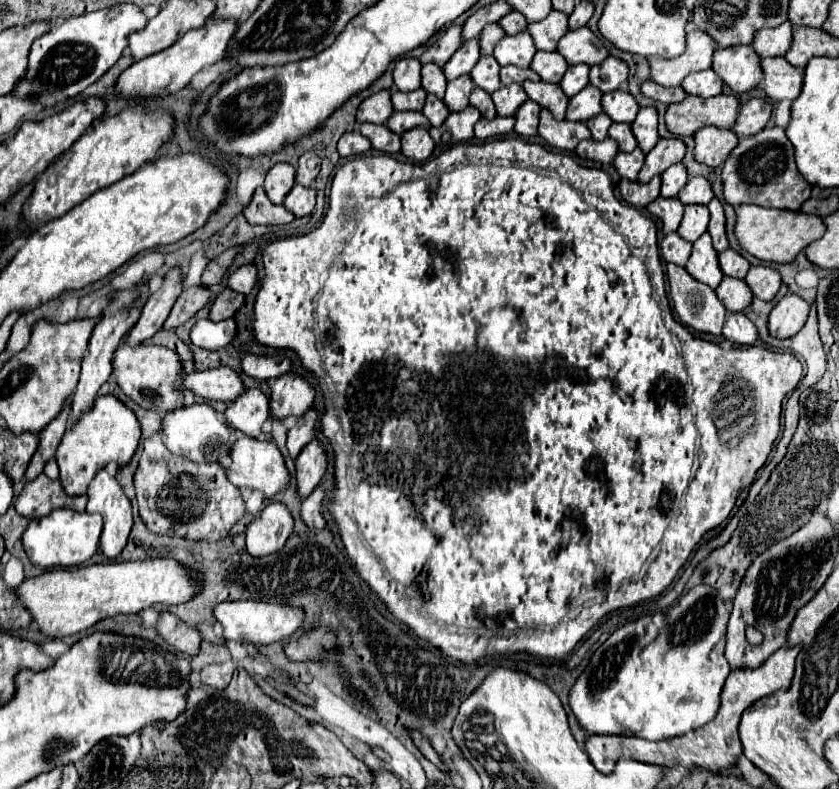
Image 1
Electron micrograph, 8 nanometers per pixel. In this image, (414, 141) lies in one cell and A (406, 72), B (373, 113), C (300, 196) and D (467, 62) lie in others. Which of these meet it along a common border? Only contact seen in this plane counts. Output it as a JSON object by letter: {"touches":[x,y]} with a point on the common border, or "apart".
{"A":"apart","B":"apart","C":"apart","D":"apart"}

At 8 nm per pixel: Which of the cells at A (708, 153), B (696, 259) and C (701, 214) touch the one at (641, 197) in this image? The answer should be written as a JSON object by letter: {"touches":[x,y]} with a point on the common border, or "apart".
{"A":"apart","B":"apart","C":"apart"}

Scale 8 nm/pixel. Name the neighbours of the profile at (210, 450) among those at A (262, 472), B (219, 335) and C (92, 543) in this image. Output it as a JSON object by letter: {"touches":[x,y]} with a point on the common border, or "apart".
{"A":{"touches":[229,455]},"B":"apart","C":"apart"}

